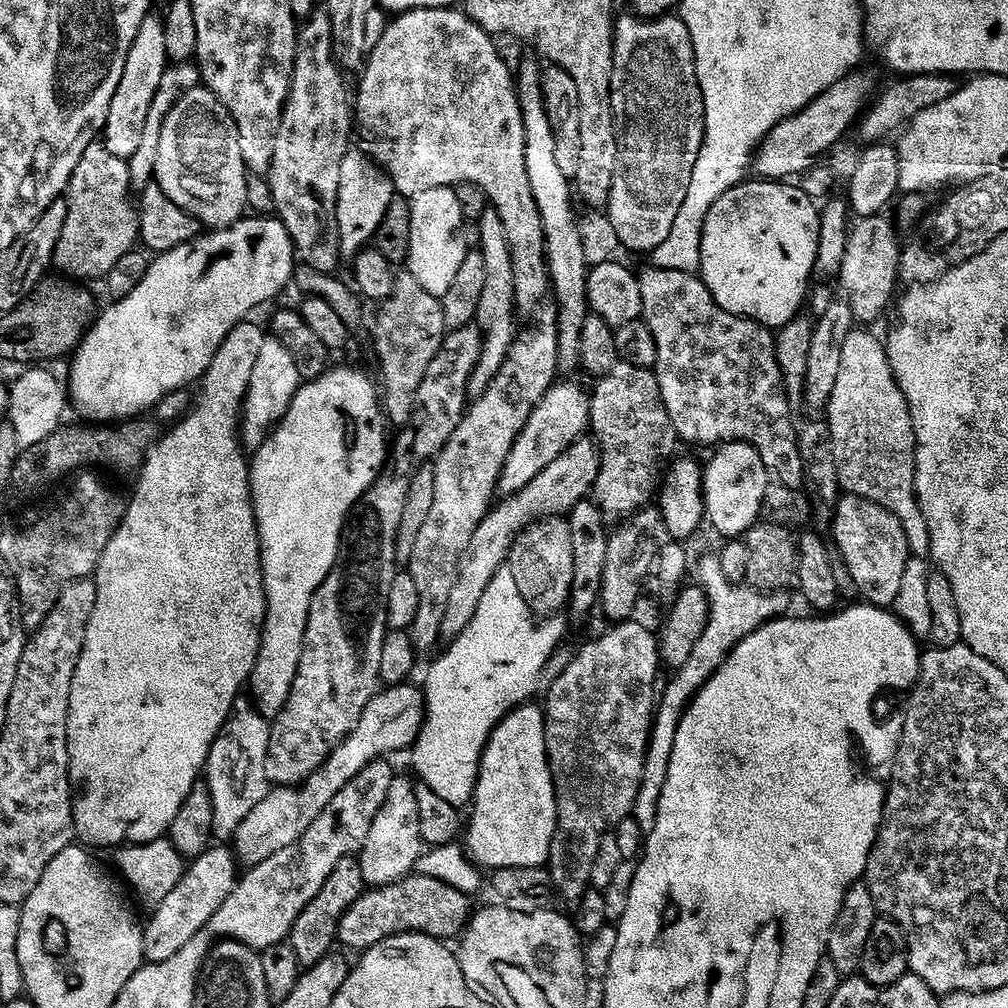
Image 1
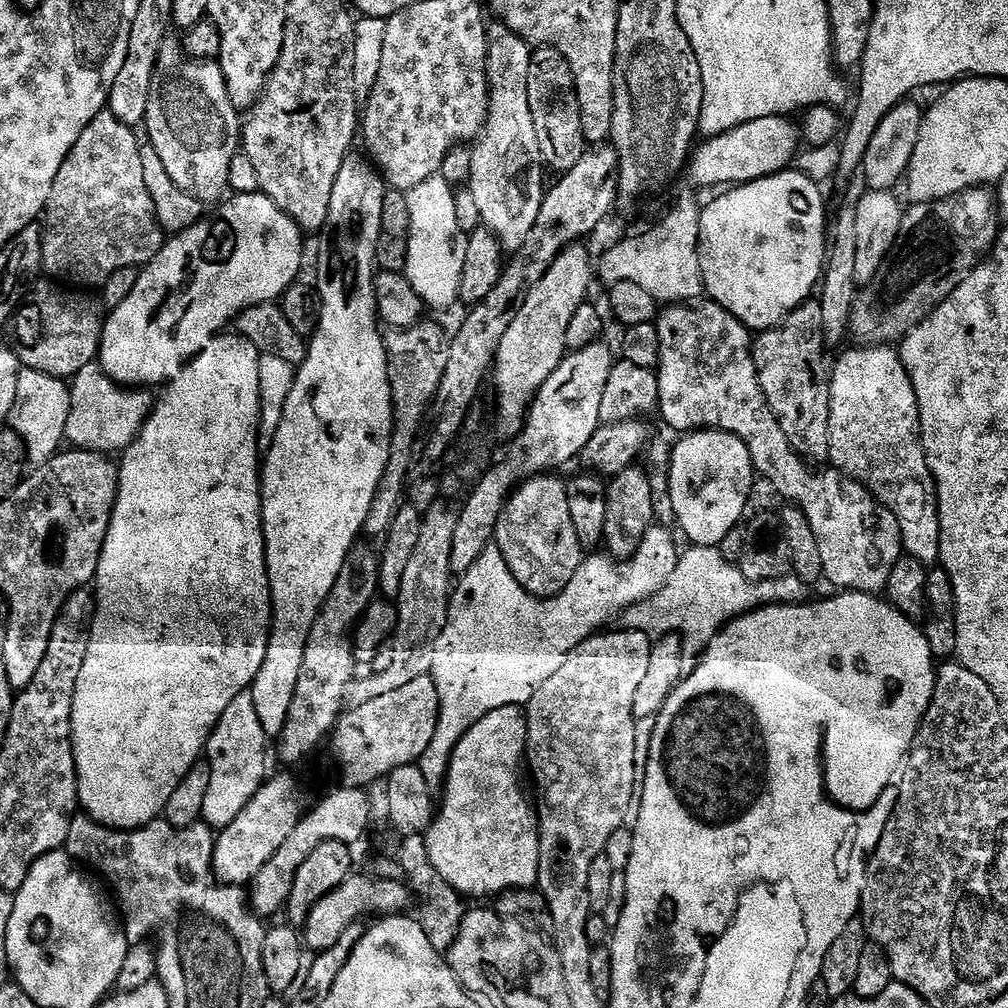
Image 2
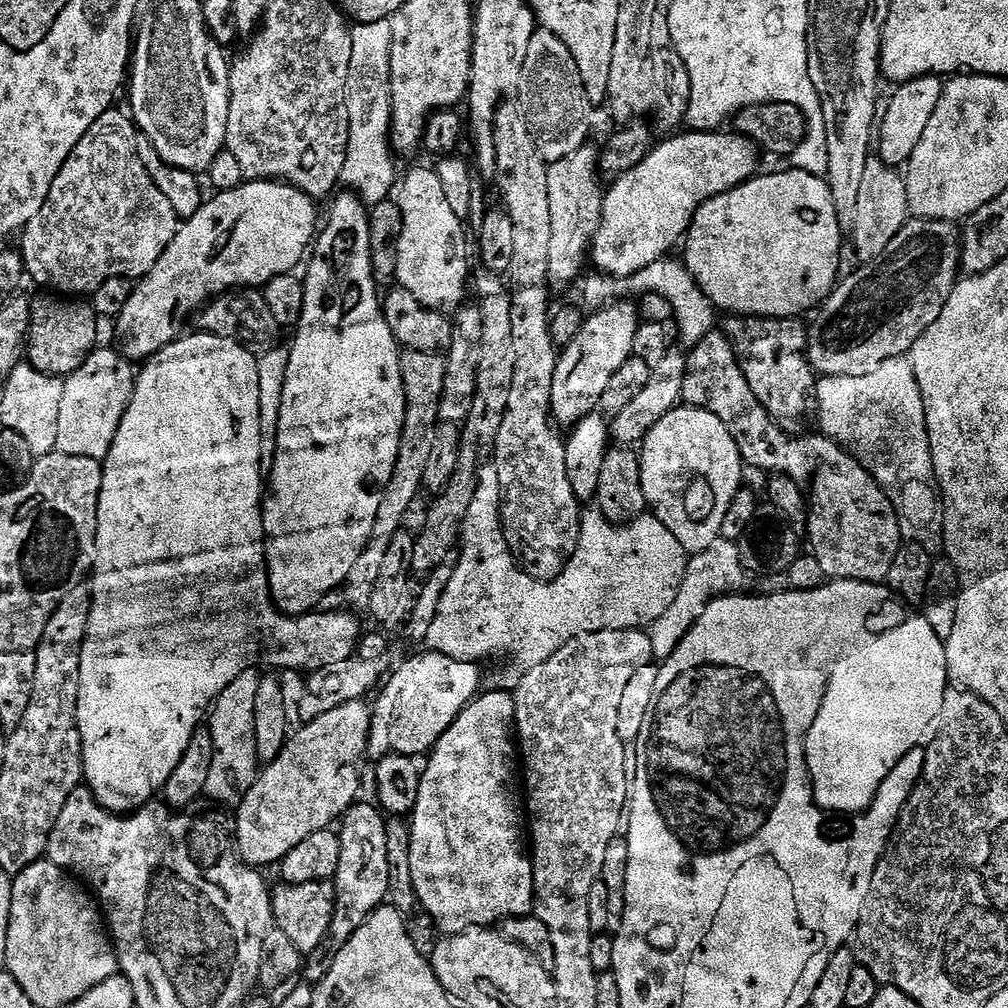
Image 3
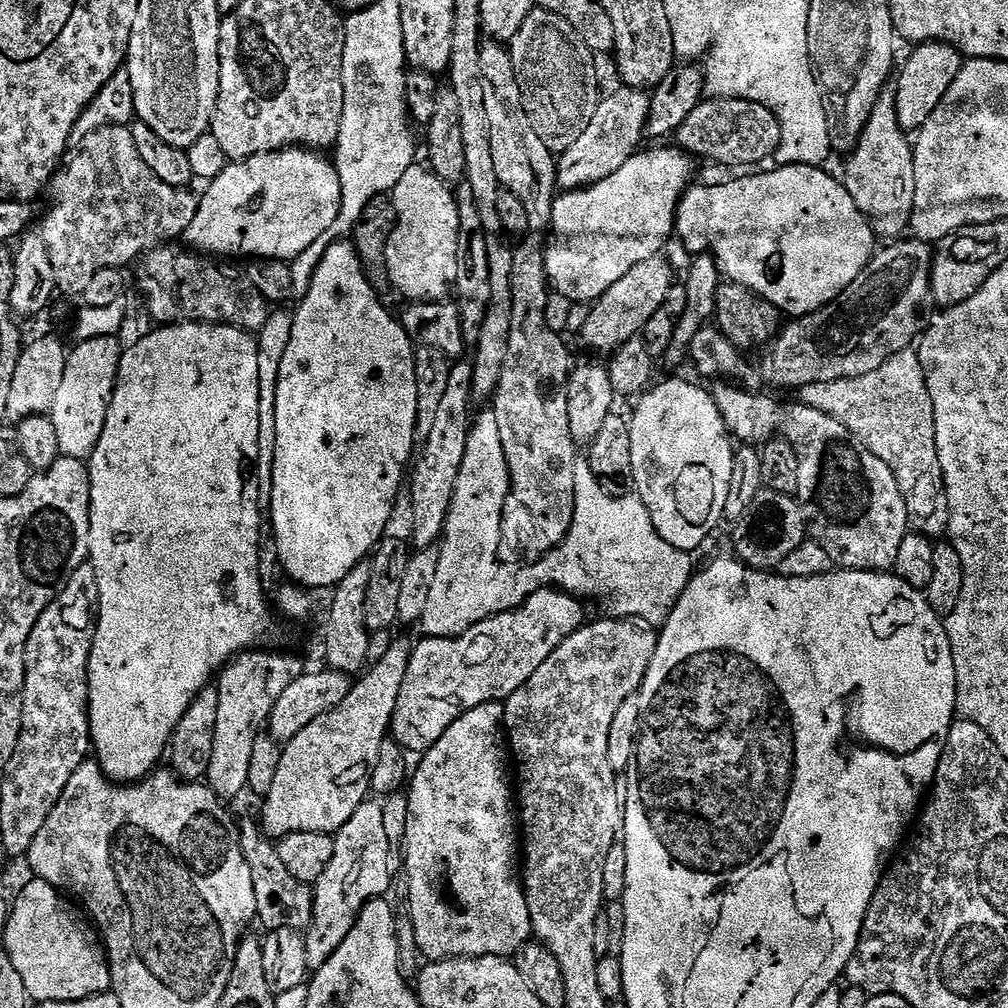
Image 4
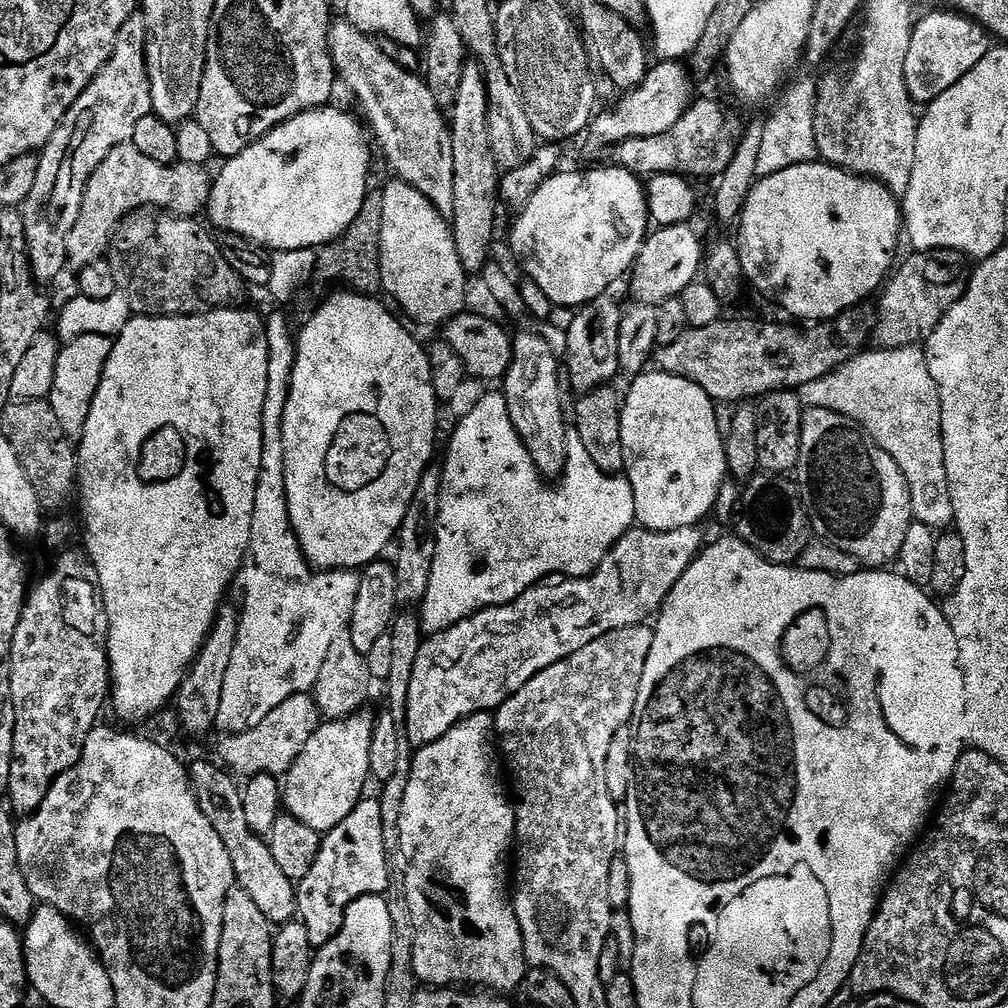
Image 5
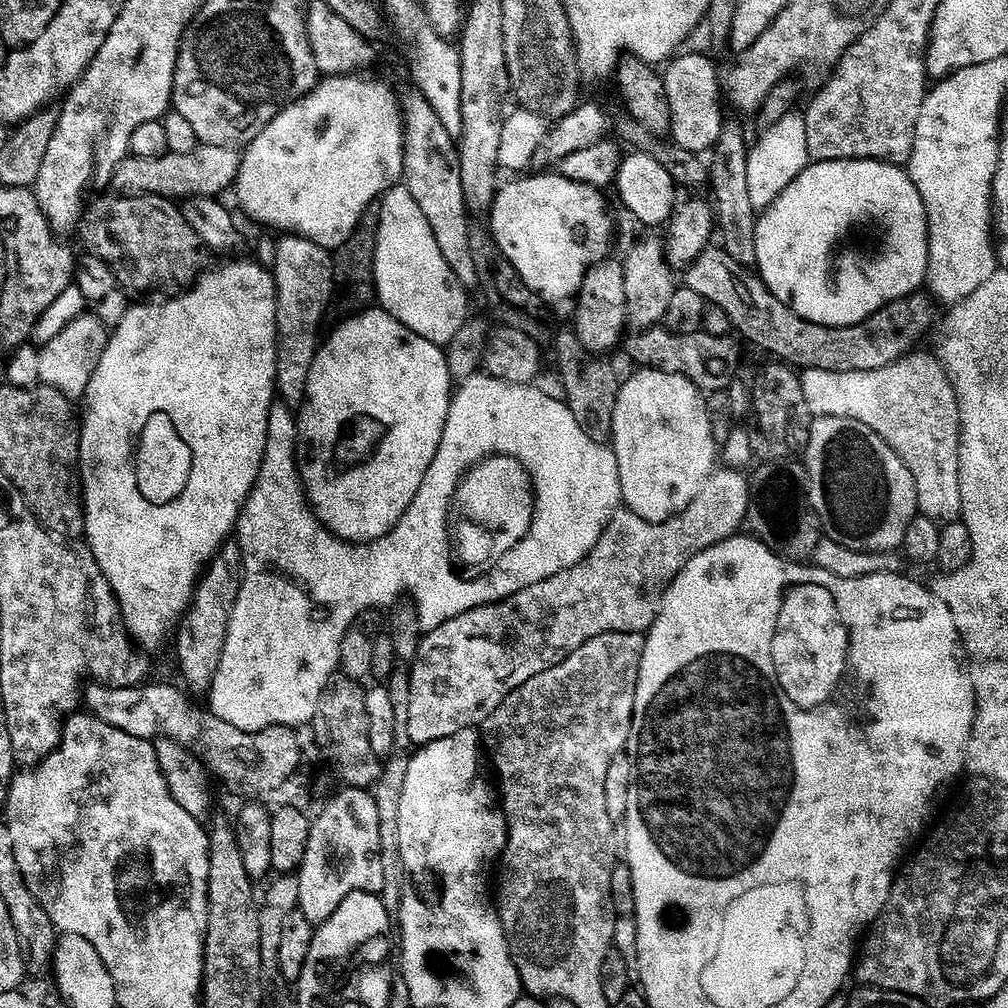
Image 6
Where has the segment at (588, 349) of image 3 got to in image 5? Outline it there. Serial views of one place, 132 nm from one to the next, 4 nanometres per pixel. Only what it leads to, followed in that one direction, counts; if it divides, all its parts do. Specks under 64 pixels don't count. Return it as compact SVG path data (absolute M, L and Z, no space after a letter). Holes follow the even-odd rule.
M688 224L669 228L657 227L645 239L640 256L630 273L633 301L659 306L666 300L679 297L691 284L697 283L702 272L702 248L696 232Z

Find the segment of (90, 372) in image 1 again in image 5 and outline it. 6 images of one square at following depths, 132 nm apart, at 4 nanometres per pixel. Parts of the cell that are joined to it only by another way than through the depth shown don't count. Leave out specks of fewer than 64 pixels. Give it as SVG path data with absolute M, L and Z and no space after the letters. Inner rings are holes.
M332 107L304 112L293 120L287 120L246 150L223 161L224 169L215 173L212 181L206 209L213 229L221 228L221 233L244 236L272 252L319 250L347 230L350 222L358 218L358 210L362 210L362 202L369 194L368 167L372 164L372 156L368 153L369 137L361 121L356 121L340 108Z

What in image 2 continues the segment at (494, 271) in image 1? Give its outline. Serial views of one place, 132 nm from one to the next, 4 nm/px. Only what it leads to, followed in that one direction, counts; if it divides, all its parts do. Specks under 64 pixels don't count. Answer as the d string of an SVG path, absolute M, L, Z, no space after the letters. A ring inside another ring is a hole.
M493 24L488 28L486 58L488 117L471 145L473 157L466 188L474 194L481 225L494 233L505 253L513 254L522 249L542 209L546 164L538 146L538 130L534 130L534 114L530 114L528 83L533 49L504 24Z

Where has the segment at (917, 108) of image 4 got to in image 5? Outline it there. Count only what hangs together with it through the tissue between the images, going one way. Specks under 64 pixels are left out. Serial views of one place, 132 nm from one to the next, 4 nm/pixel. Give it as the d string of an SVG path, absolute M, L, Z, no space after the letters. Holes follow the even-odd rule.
M932 10L929 16L915 21L910 38L910 50L906 54L906 90L913 102L927 106L950 86L954 86L982 58L990 47L990 34L974 20L955 10Z

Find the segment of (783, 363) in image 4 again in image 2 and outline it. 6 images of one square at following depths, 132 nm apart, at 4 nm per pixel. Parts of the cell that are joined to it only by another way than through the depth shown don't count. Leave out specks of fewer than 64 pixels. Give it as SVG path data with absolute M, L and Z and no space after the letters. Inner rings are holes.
M991 187L968 188L965 192L955 192L945 200L916 202L911 206L912 209L904 212L892 255L885 260L884 267L875 278L857 291L852 304L850 336L861 345L884 346L907 336L909 330L915 328L933 308L937 308L956 285L985 259L986 254L991 253L998 239L998 200Z

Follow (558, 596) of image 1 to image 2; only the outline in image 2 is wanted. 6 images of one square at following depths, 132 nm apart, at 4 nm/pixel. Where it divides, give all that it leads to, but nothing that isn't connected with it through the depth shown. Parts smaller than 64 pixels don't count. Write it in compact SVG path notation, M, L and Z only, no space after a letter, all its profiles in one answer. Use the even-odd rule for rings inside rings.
M537 474L525 479L504 503L494 537L495 547L499 548L502 558L506 558L506 566L510 566L510 574L518 578L518 582L531 596L541 598L558 595L570 582L570 578L578 574L578 566L586 555L585 549L580 547L578 530L574 530L574 518L570 518L567 483L556 476L559 475Z

